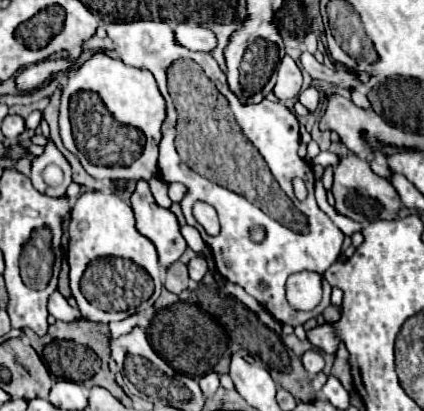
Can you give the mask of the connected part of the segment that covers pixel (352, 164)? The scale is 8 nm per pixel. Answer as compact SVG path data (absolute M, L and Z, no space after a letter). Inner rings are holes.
M345 156L337 170L335 170L335 182L333 182L333 196L335 196L335 210L359 224L371 224L375 220L393 220L399 216L401 198L393 186L373 174L371 166L365 160L359 160L357 156Z

